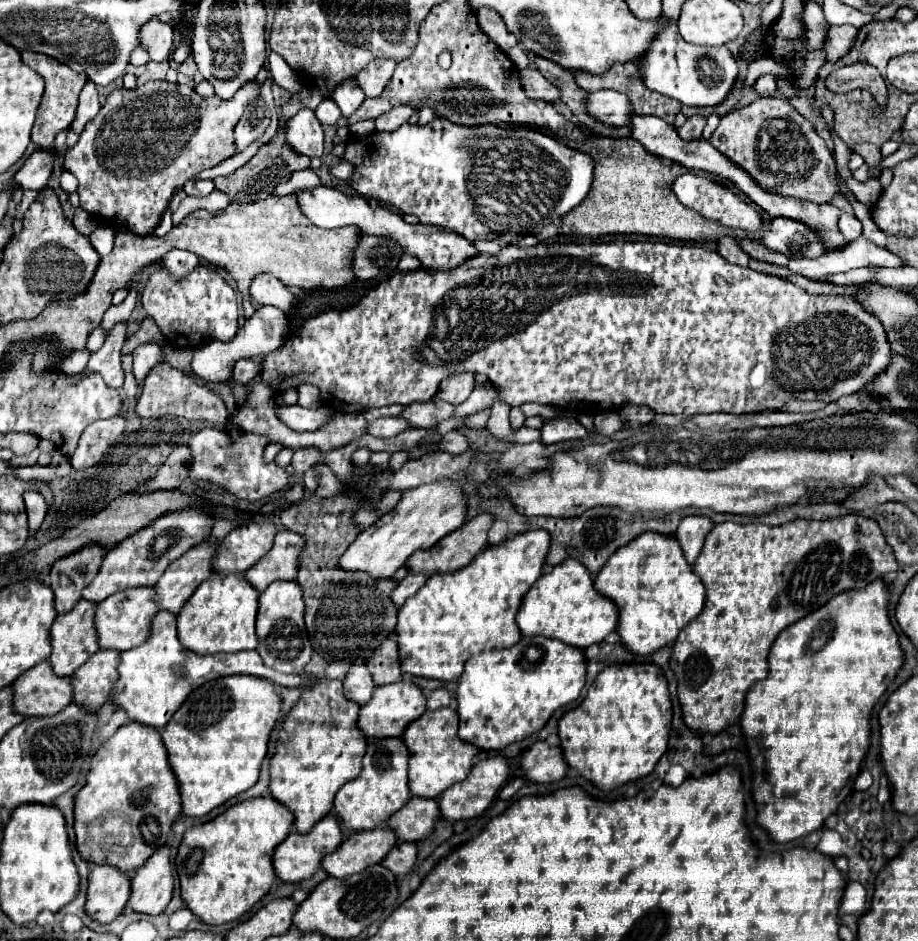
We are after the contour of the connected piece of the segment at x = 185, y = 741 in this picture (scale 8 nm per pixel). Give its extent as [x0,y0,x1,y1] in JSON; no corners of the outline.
[161,677,281,817]

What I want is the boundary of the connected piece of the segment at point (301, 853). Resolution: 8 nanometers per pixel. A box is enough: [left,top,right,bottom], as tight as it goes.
[273,815,343,883]

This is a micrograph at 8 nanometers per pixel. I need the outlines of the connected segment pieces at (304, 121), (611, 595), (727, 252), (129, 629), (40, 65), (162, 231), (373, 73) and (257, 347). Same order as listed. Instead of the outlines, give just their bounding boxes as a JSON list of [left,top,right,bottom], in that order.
[[285,109,324,157],[595,533,705,655],[717,237,751,265],[93,587,157,651],[21,51,87,149],[151,211,173,237],[357,59,395,97],[191,307,289,381]]

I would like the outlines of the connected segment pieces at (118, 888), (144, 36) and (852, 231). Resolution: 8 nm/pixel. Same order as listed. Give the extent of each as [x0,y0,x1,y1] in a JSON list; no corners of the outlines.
[[85,865,129,925],[139,17,173,61],[839,213,861,241]]

